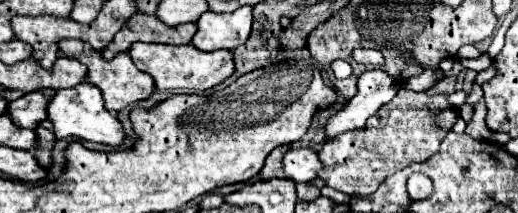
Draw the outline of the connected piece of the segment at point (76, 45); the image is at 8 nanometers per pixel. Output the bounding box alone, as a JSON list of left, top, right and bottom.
[60,39,154,113]

